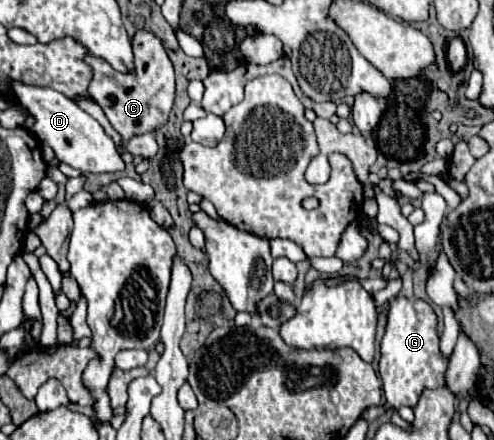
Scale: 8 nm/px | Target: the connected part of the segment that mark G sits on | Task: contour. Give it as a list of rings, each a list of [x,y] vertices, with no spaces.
[[[396,297],[388,307],[388,325],[380,343],[380,377],[384,383],[386,405],[378,411],[362,413],[368,422],[377,419],[388,409],[400,409],[404,405],[414,407],[418,403],[418,395],[424,387],[436,389],[444,385],[444,371],[448,367],[448,359],[444,359],[438,351],[438,331],[436,331],[436,315],[426,301],[408,301]]]

